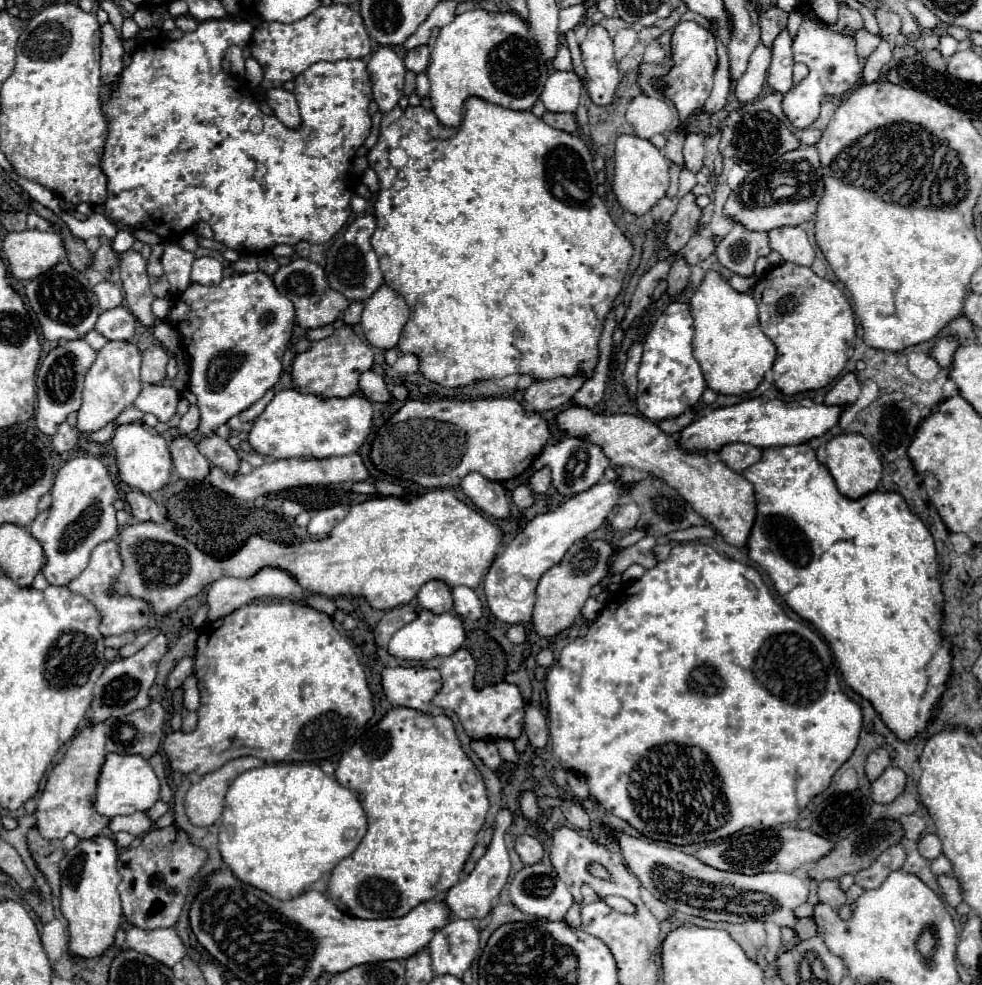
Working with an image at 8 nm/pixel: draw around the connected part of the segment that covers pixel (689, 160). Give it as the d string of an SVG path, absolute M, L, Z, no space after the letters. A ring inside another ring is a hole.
M688 134L684 142L684 168L698 174L702 168L702 156L704 156L704 136Z

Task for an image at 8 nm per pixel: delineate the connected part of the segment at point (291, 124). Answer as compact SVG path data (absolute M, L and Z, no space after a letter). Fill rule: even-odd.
M272 88L268 90L268 106L274 110L276 118L288 126L288 128L300 128L302 120L300 120L300 110L296 104L296 98L292 92L284 90L284 88Z

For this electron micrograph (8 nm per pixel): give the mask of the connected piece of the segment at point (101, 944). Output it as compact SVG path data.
M108 834L80 840L80 844L66 852L60 864L62 872L62 894L60 894L60 910L68 920L68 954L72 958L98 958L112 944L114 934L120 928L122 908L120 894L116 886L120 884L120 874L116 868L118 848Z

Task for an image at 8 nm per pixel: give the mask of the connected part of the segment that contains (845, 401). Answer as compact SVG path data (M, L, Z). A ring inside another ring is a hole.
M846 374L842 376L834 388L826 394L824 404L826 406L852 406L860 396L860 382L856 380L854 374Z

